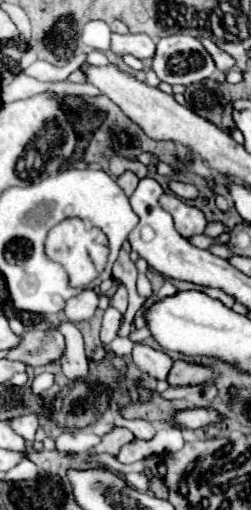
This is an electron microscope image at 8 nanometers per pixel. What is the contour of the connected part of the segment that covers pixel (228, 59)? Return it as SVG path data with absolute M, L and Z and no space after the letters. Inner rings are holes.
M201 39L201 43L207 47L209 55L215 59L215 65L217 65L219 71L227 73L227 71L231 71L235 67L235 59L229 53L225 53L223 49L219 49L211 39Z

